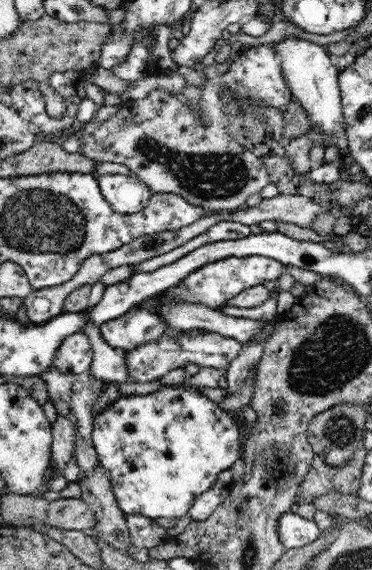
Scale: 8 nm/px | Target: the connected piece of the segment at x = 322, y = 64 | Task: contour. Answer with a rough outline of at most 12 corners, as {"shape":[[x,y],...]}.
{"shape":[[290,37],[274,44],[291,101],[311,128],[350,151],[338,83],[324,47]]}

